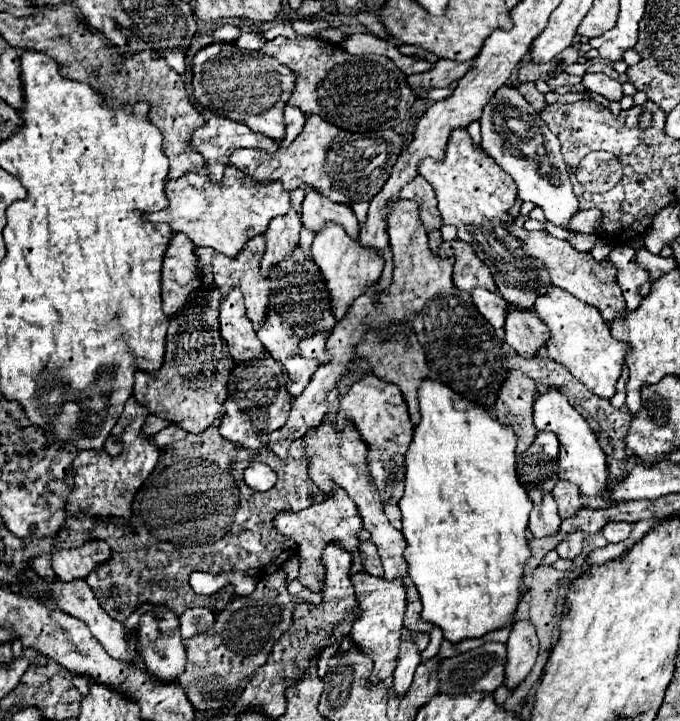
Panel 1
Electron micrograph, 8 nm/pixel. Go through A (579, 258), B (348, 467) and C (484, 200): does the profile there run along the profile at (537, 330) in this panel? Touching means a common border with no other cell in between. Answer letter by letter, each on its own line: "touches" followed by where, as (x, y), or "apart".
A: apart
B: apart
C: touches (520, 307)

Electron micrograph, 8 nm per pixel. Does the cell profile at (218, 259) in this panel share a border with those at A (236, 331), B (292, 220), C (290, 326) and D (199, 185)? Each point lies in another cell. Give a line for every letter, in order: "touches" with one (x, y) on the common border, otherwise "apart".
A: touches (244, 303)
B: touches (264, 250)
C: touches (268, 302)
D: touches (241, 249)

